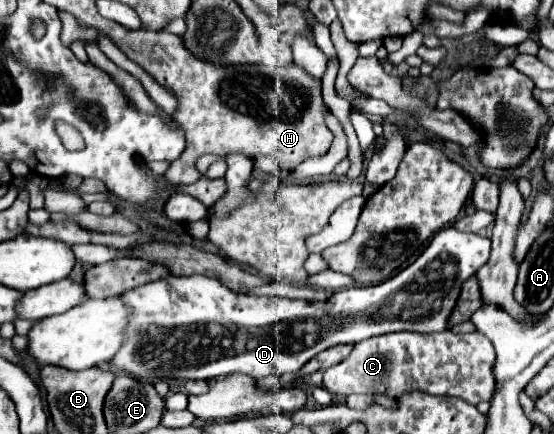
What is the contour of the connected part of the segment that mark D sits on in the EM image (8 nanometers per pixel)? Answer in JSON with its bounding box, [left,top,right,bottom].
[111,226,491,380]

